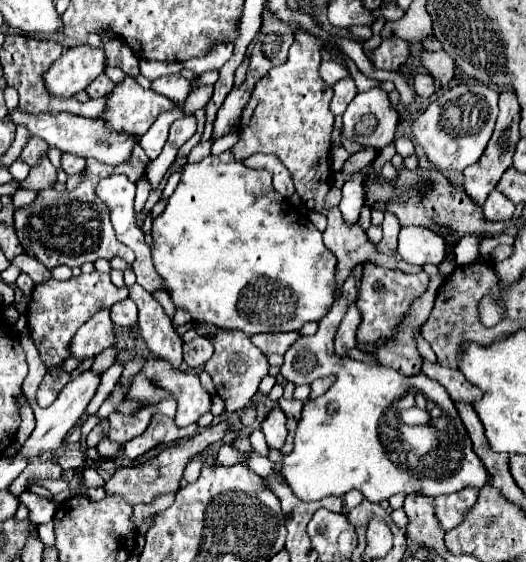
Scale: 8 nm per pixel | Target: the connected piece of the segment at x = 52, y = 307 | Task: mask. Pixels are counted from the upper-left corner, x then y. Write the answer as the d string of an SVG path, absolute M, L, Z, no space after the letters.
M92 272L66 282L46 280L34 286L32 298L28 302L28 328L30 336L40 352L40 358L46 366L62 366L70 358L70 342L76 330L100 308L110 308L112 304L128 298L128 288L116 288L110 282L108 274Z

